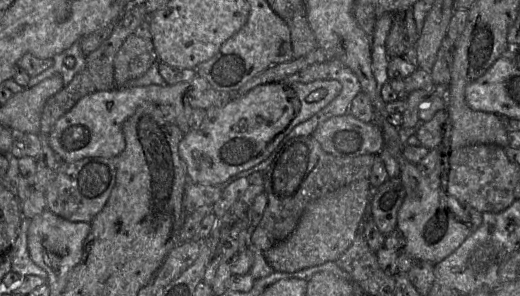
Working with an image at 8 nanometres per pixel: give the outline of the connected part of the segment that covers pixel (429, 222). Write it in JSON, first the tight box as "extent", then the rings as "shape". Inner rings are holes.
{"extent":[396,154,483,264],"shape":[[[402,154],[397,157],[403,187],[404,200],[397,213],[396,228],[404,236],[403,251],[414,260],[425,260],[437,264],[454,252],[483,222],[482,213],[460,203],[442,188],[432,184],[422,175],[416,165],[406,160]]]}

